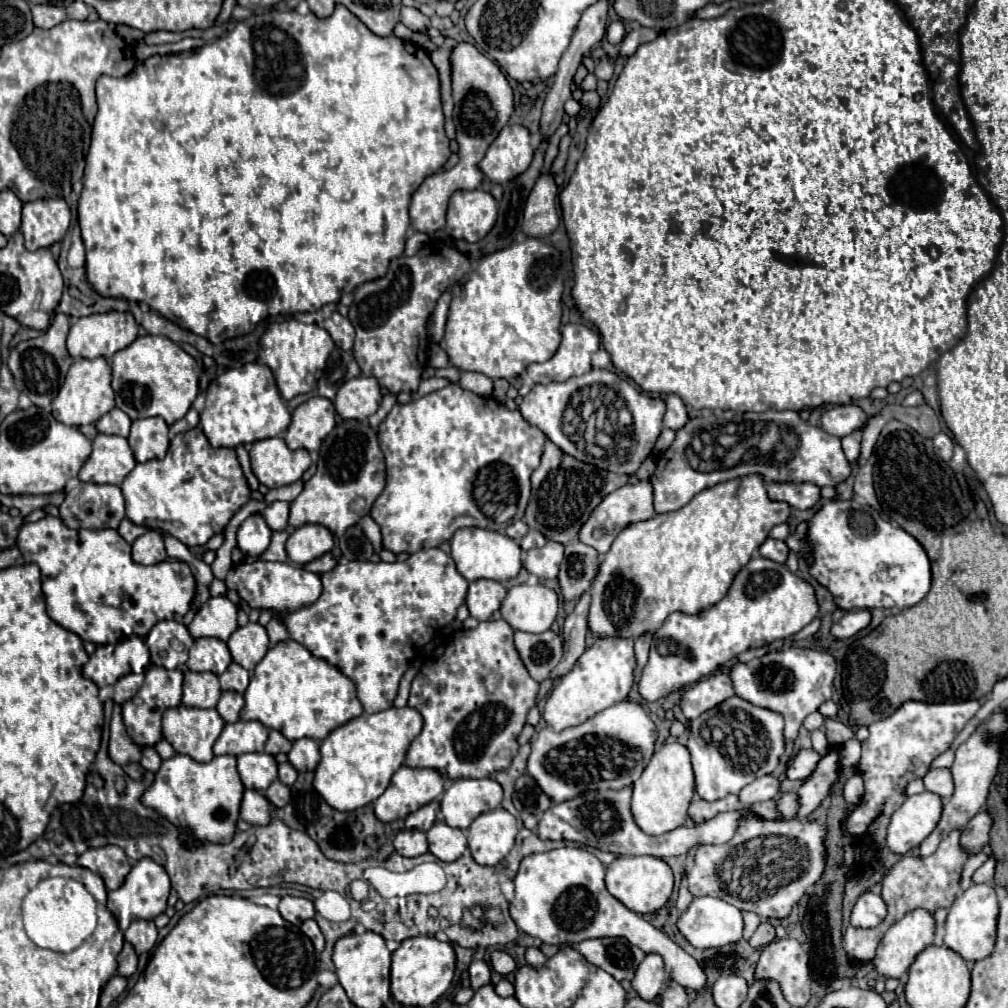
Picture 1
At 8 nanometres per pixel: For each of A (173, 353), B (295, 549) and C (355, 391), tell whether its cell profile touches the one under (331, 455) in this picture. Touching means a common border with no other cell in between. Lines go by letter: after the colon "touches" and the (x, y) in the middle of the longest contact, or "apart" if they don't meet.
A: apart
B: touches (317, 523)
C: touches (352, 418)

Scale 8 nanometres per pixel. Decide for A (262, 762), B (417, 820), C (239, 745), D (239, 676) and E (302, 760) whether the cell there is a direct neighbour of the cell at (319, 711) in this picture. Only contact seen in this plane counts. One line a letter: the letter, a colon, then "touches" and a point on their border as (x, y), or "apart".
A: apart
B: apart
C: touches (256, 721)
D: touches (248, 683)
E: touches (306, 737)

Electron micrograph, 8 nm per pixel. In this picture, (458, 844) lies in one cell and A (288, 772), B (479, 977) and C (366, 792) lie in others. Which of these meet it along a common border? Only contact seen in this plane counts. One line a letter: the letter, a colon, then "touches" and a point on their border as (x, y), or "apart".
A: apart
B: apart
C: apart

